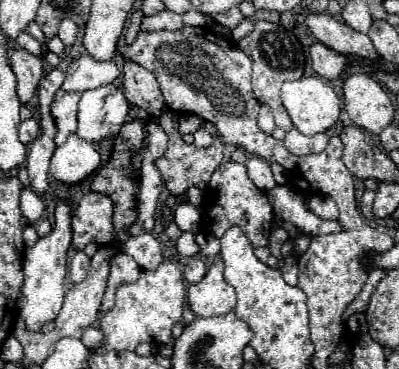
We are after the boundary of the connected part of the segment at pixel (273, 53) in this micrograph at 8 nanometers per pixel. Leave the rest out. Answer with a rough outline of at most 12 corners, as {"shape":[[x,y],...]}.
{"shape":[[258,21],[238,41],[252,59],[252,87],[290,131],[280,87],[300,79],[304,55],[280,25]]}

